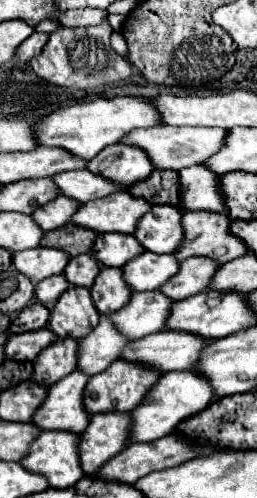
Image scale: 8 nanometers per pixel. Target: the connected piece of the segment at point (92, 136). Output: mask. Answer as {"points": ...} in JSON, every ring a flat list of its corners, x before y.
{"points":[[99,98,83,104,73,104,67,108,59,108,37,122,33,136,37,136,37,144,51,146,51,148,65,148,73,156,81,160,91,160,97,156,105,146,117,144,127,132,145,126,157,126,161,118,157,110,143,98]]}

